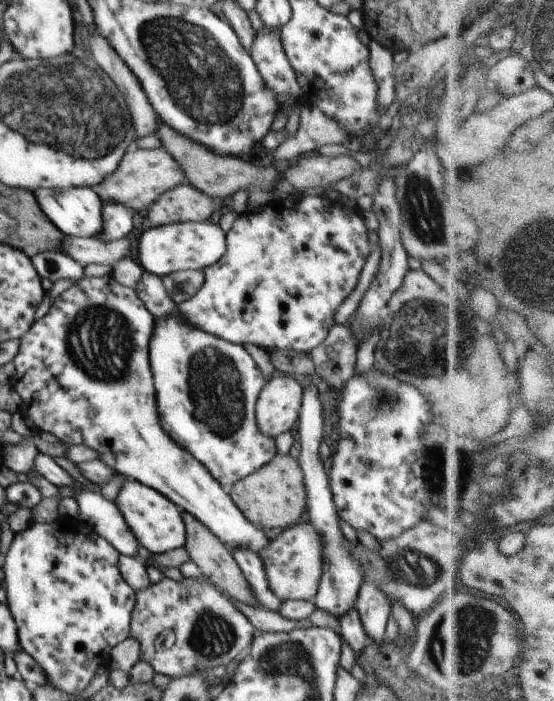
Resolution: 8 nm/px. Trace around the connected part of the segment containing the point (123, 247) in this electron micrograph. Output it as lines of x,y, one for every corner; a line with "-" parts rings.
64,236
60,251
83,267
87,264
108,264
113,267
118,260
130,255
130,242
127,238
104,242
98,237

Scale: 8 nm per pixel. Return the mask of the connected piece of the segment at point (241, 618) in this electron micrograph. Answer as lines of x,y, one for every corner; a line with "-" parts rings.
164,577
140,592
135,592
136,604
131,616
130,637
138,640
141,659
152,666
158,674
173,678
192,676
196,672
207,672
219,666
230,664
242,656
253,642
254,625
242,611
230,602
208,578
183,577
180,582

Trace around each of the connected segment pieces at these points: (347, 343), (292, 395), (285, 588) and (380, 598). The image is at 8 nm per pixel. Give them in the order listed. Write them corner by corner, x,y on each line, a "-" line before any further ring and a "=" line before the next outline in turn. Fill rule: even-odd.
334,323
326,340
309,352
316,374
338,395
354,376
358,345
350,326
=
275,373
270,380
265,381
255,404
256,422
262,434
276,438
280,434
290,432
300,414
302,395
302,386
290,375
=
301,520
269,540
259,557
264,565
268,586
282,603
289,600
313,600
322,576
322,534
318,534
318,530
314,530
308,520
=
364,582
358,590
356,598
357,611
368,638
374,642
384,642
387,638
386,625
391,617
391,604
380,588
372,586
372,582

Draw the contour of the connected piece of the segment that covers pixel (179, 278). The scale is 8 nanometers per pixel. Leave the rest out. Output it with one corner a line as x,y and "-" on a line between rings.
203,270
178,271
161,277
166,292
177,304
190,300
204,284
205,274

